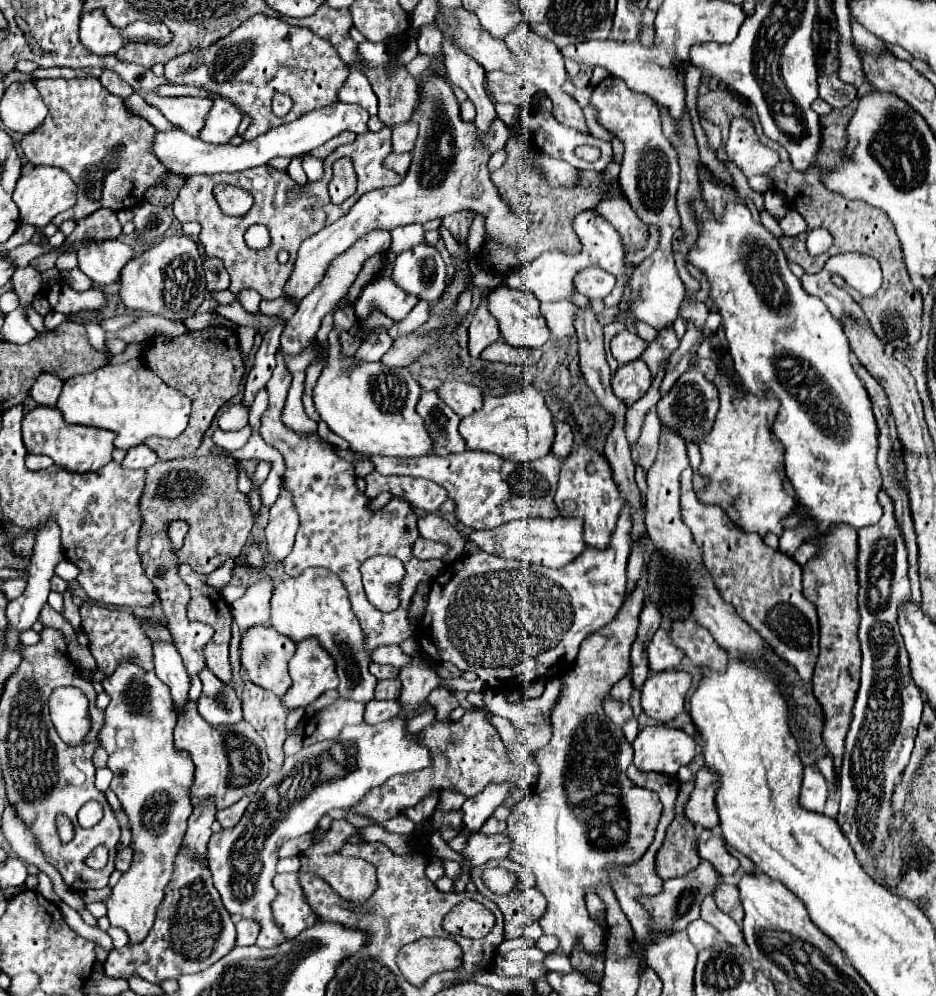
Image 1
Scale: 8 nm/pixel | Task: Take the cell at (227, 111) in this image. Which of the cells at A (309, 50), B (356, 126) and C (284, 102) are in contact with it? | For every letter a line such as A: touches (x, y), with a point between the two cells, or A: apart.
A: touches (233, 105)
B: touches (211, 143)
C: apart

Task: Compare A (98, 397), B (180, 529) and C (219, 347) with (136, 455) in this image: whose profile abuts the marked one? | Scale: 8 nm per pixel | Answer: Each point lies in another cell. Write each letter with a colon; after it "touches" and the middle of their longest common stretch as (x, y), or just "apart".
A: touches (135, 446)
B: apart
C: touches (152, 450)

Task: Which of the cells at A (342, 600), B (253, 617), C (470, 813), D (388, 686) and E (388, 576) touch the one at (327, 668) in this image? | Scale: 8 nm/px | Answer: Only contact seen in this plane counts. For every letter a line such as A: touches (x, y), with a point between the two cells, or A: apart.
A: touches (327, 653)
B: apart
C: apart
D: apart
E: apart

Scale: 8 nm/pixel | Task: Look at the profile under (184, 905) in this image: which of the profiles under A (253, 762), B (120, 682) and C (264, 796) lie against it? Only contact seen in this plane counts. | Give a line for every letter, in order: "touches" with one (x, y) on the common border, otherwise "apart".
A: touches (204, 802)
B: touches (167, 882)
C: touches (212, 878)

